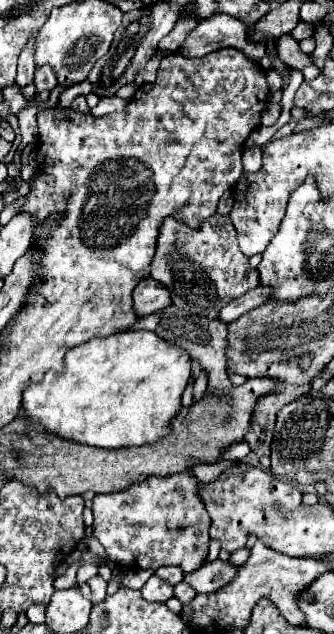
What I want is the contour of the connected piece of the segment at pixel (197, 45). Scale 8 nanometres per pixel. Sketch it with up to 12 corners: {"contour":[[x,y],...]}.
{"contour":[[233,16],[201,20],[179,46],[185,58],[201,58],[235,46],[254,61],[262,43],[245,40]]}

